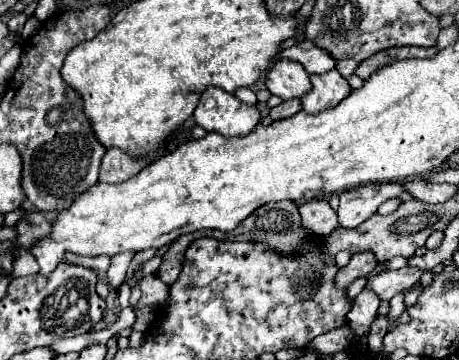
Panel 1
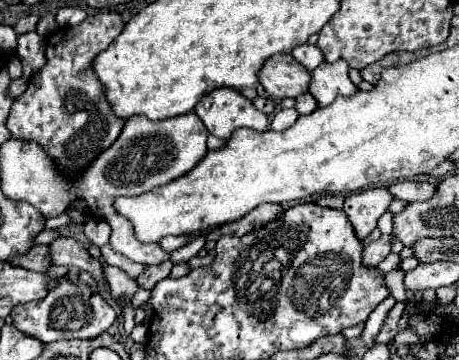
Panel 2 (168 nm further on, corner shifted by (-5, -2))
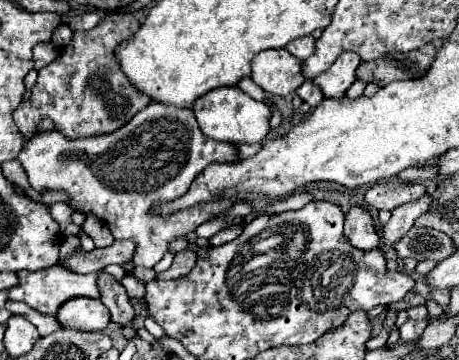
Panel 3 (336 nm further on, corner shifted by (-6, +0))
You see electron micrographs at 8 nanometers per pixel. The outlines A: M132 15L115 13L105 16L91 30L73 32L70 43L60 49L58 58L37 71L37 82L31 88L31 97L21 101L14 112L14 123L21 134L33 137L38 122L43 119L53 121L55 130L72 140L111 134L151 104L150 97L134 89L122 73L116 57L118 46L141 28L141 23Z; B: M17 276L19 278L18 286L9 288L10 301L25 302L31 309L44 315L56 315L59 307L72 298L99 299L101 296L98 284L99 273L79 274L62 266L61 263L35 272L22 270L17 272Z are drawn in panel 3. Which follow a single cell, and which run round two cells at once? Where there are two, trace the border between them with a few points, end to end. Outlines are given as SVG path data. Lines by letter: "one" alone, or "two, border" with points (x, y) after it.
A: one
B: one

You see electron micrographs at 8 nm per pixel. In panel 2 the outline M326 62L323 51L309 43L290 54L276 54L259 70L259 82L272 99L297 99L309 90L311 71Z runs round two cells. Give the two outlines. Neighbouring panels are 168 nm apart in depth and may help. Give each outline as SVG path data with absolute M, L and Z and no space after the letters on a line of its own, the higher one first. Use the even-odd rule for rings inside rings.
M309 43L302 44L302 46L297 46L291 51L293 58L311 71L316 70L321 63L326 62L323 51L316 45L310 45Z
M276 54L259 70L259 82L272 99L297 99L309 90L311 74L293 55Z

